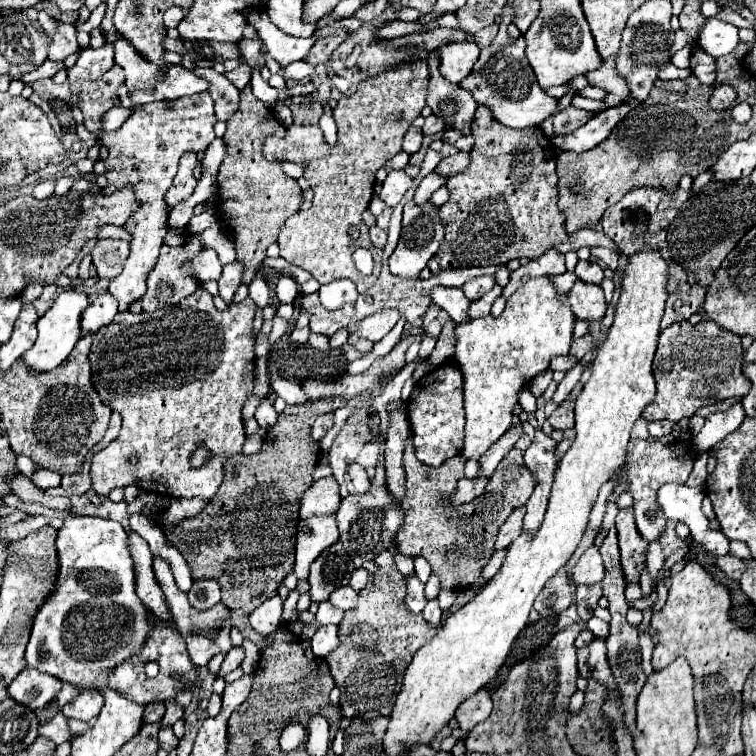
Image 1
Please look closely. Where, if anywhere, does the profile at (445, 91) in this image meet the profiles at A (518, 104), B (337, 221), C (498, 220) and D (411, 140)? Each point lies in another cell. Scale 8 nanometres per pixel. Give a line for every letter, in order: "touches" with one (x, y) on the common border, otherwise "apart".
A: touches (469, 92)
B: touches (428, 81)
C: touches (473, 117)
D: apart

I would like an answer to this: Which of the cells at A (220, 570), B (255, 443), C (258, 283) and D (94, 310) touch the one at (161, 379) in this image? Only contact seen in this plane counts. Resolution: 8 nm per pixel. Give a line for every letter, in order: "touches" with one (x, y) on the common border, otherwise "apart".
A: touches (223, 474)
B: touches (243, 443)
C: touches (253, 301)
D: touches (112, 320)

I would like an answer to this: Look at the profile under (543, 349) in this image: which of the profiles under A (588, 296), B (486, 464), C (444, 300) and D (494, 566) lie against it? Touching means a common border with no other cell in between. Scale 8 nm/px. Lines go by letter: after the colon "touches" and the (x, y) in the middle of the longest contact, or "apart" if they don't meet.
A: touches (570, 306)
B: touches (494, 442)
C: touches (462, 322)
D: apart

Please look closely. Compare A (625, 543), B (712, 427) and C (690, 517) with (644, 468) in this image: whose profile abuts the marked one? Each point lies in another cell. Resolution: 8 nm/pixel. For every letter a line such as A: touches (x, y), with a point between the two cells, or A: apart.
A: touches (637, 526)
B: touches (695, 447)
C: touches (657, 497)

